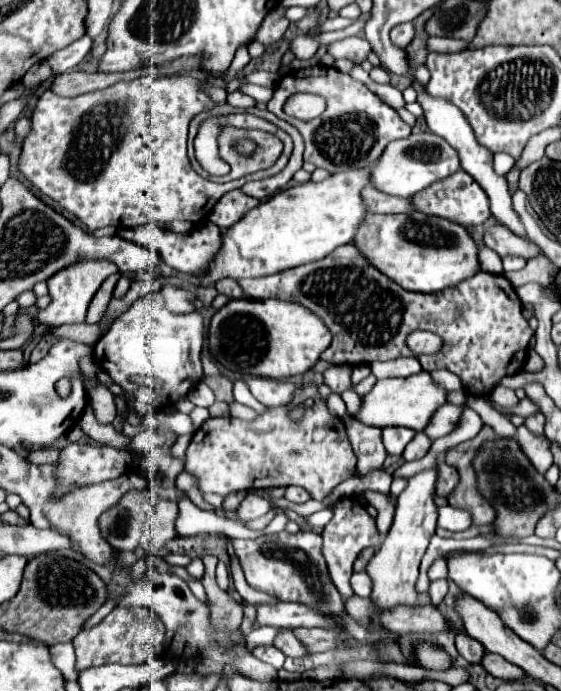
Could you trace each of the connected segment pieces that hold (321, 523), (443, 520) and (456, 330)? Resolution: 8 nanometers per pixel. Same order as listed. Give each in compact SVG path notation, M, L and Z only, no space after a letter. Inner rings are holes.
M320 510L320 512L316 512L316 514L310 514L310 516L306 516L306 528L304 528L304 530L324 528L330 518L332 518L332 512L330 512L330 510Z
M442 506L438 508L438 526L448 528L450 532L464 532L472 526L472 516L468 510L454 508L454 506Z
M356 244L340 246L334 250L334 256L330 254L318 262L310 262L304 266L296 266L292 270L284 270L280 274L262 276L262 278L242 278L238 280L244 294L254 300L264 298L280 298L290 300L306 306L316 316L324 320L324 324L330 328L334 340L330 348L322 354L322 360L330 364L370 364L376 360L394 360L400 356L416 356L408 346L406 338L414 330L430 330L442 338L440 352L432 356L416 356L426 372L434 372L438 368L446 368L462 378L464 390L472 396L482 396L484 392L490 394L496 386L496 380L502 376L510 376L522 370L526 362L526 348L534 332L530 330L526 318L522 316L522 304L516 296L516 290L504 276L480 272L470 282L462 282L456 288L446 288L442 294L422 294L422 292L410 292L386 278L376 266L372 266L366 256L358 250Z

